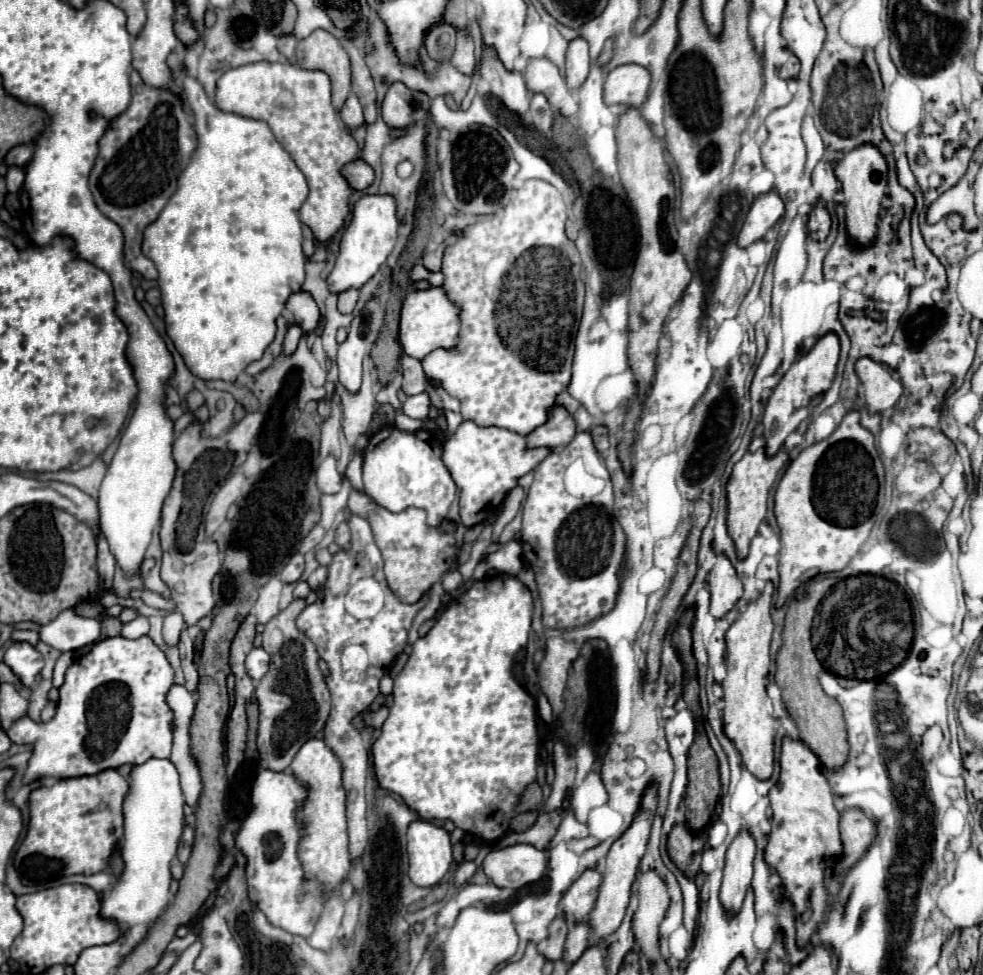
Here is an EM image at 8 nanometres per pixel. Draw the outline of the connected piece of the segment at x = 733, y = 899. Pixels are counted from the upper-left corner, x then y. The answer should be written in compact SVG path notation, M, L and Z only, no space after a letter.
M743 831L727 849L727 863L725 863L723 885L719 893L721 905L727 915L739 913L743 905L743 899L751 887L753 857L755 857L755 841L751 835Z

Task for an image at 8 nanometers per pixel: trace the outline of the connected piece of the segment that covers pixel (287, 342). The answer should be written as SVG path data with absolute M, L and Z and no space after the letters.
M297 324L289 326L284 339L284 353L290 355L297 348L299 339L303 334L302 328Z

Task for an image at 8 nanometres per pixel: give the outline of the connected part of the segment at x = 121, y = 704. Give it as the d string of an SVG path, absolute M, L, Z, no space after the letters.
M113 637L113 639L103 639L103 641L97 641L91 651L87 655L83 655L81 659L77 659L65 673L65 683L59 687L59 703L57 703L57 713L51 721L47 723L35 723L31 721L29 717L23 717L19 719L17 723L13 723L13 727L7 731L7 735L11 735L11 741L13 743L25 743L25 745L31 745L33 747L33 755L31 755L31 761L29 761L29 767L27 767L27 773L25 773L25 779L23 783L31 783L35 779L41 779L41 777L55 777L55 779L69 779L69 777L83 777L83 775L97 775L105 769L117 769L121 765L141 765L149 759L169 759L171 755L171 747L173 747L173 709L169 707L167 703L167 693L169 689L173 687L175 683L175 671L167 659L167 655L159 649L159 645L151 639L151 637L141 637L141 639L125 639L125 637Z

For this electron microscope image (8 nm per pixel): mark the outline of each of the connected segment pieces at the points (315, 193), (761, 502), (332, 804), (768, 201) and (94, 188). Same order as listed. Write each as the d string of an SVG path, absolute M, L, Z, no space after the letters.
M261 61L243 65L219 77L215 105L221 111L259 119L271 127L275 139L291 153L309 185L309 195L299 209L301 221L313 231L319 243L331 239L349 217L349 197L353 191L341 169L361 159L361 149L331 105L329 77L323 71L301 69L289 63Z
M759 449L757 453L745 453L743 459L739 463L735 463L733 473L729 477L729 483L727 483L727 503L729 503L729 507L727 507L727 529L729 529L729 537L735 543L737 559L747 557L749 543L757 535L757 529L759 529L761 521L765 519L769 491L777 479L779 469L785 463L787 463L785 451L779 451L779 455L775 455L775 457L767 457L763 449Z
M313 737L303 743L293 763L289 765L299 779L309 783L309 803L301 809L301 819L307 823L301 839L301 863L307 875L321 879L327 885L327 893L337 889L351 871L351 859L347 849L347 793L343 787L343 767L335 751L325 743L323 737Z
M769 191L761 197L755 199L755 203L751 205L751 211L743 223L743 229L737 237L737 245L741 249L749 247L751 243L759 241L765 237L765 233L777 223L777 219L783 215L785 205L781 201L781 197L775 191Z
M131 71L131 103L121 115L117 115L109 123L109 129L99 139L99 155L89 175L89 187L99 211L111 221L115 221L125 235L125 265L141 273L145 279L157 279L157 269L153 261L141 253L143 229L157 219L159 211L167 205L169 197L175 193L177 179L191 161L195 149L197 149L197 133L187 113L183 113L181 99L169 91L147 87L141 75L137 71Z

